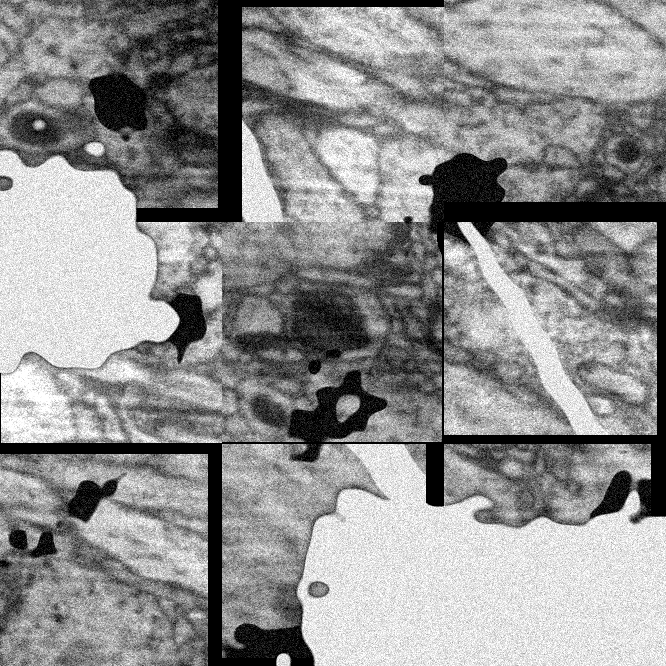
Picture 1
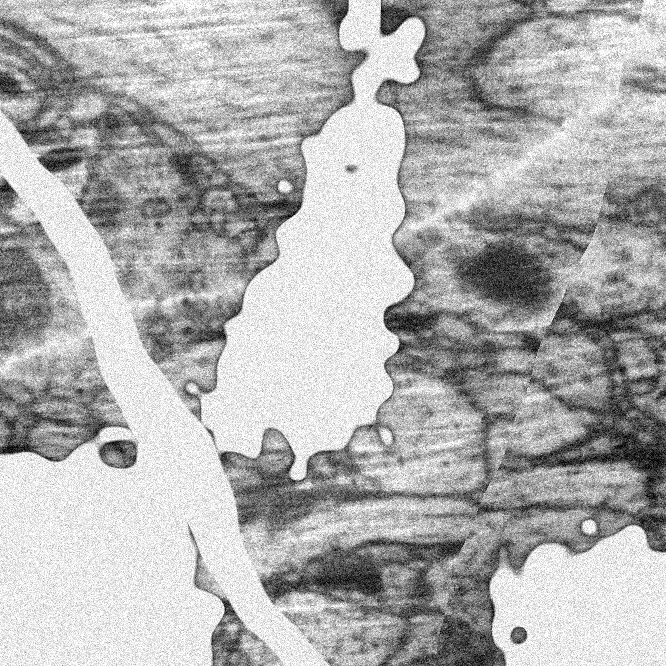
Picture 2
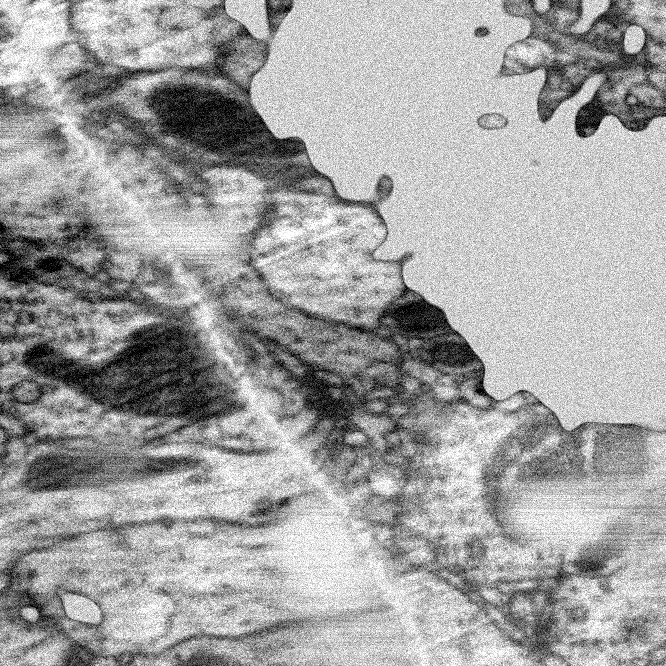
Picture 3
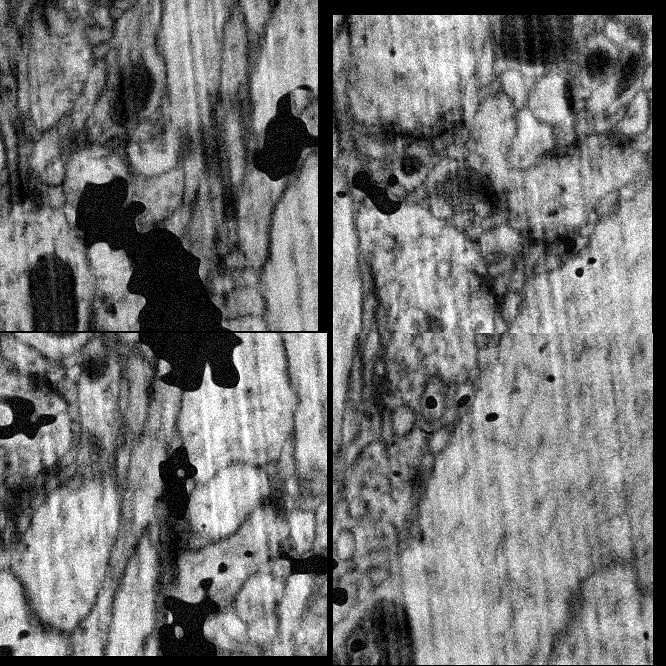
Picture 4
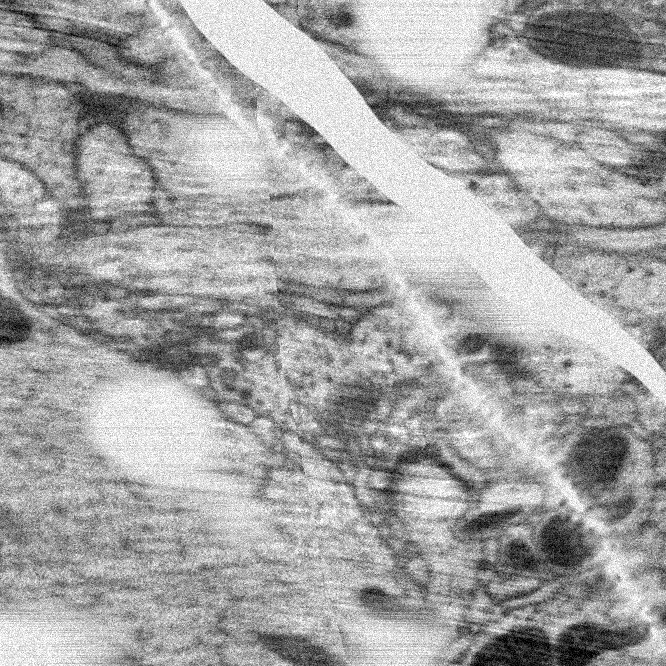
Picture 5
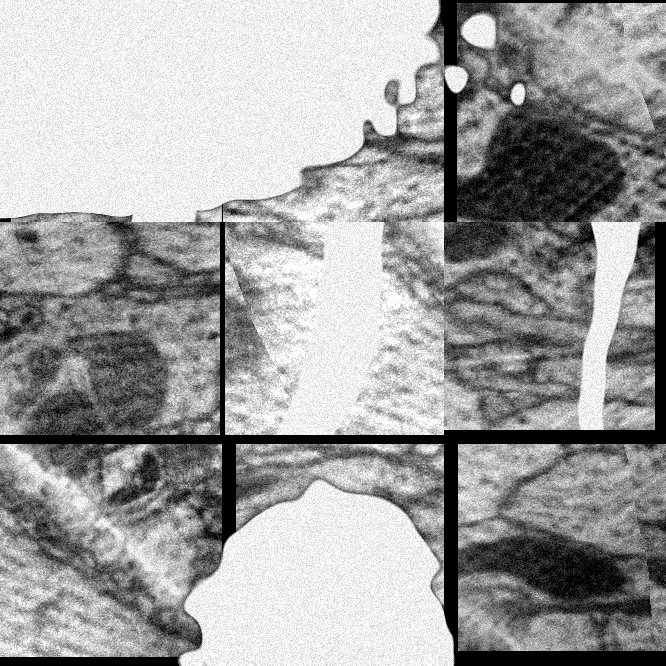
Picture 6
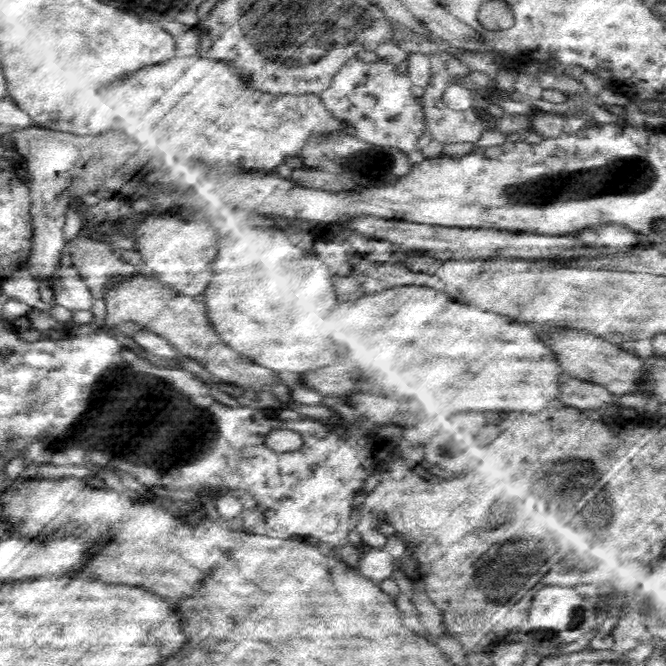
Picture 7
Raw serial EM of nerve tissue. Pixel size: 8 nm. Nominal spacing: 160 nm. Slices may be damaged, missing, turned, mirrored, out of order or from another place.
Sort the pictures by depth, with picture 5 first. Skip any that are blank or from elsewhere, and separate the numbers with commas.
5, 4, 1, 2, 7, 6, 3

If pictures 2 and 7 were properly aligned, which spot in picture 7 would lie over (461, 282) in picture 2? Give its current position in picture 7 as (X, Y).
(198, 425)

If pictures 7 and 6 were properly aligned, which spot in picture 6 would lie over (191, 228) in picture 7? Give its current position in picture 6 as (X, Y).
(556, 607)

